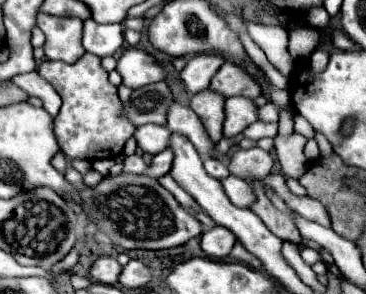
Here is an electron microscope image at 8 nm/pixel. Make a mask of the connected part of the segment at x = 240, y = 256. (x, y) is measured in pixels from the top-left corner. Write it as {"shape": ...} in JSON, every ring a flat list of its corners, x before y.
{"shape":[[237,241,235,246,233,246,233,250,231,250,231,254,229,254,233,260,237,260,237,262,243,262,243,264,247,264,247,266,251,266,251,268,255,268,255,270,259,270,261,272,261,262,257,262,257,258,253,258,245,248,241,242]]}

